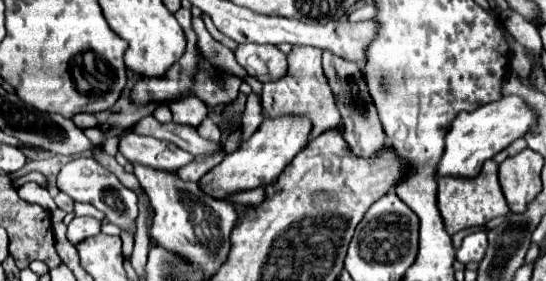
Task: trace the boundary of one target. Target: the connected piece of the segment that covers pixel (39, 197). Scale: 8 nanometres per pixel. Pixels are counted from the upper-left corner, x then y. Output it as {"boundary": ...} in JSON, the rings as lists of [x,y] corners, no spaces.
{"boundary":[[[30,181],[30,183],[26,183],[26,185],[20,187],[20,197],[28,203],[38,204],[49,211],[57,209],[57,205],[48,193],[48,190],[44,189],[42,185],[34,183],[34,181]]]}

